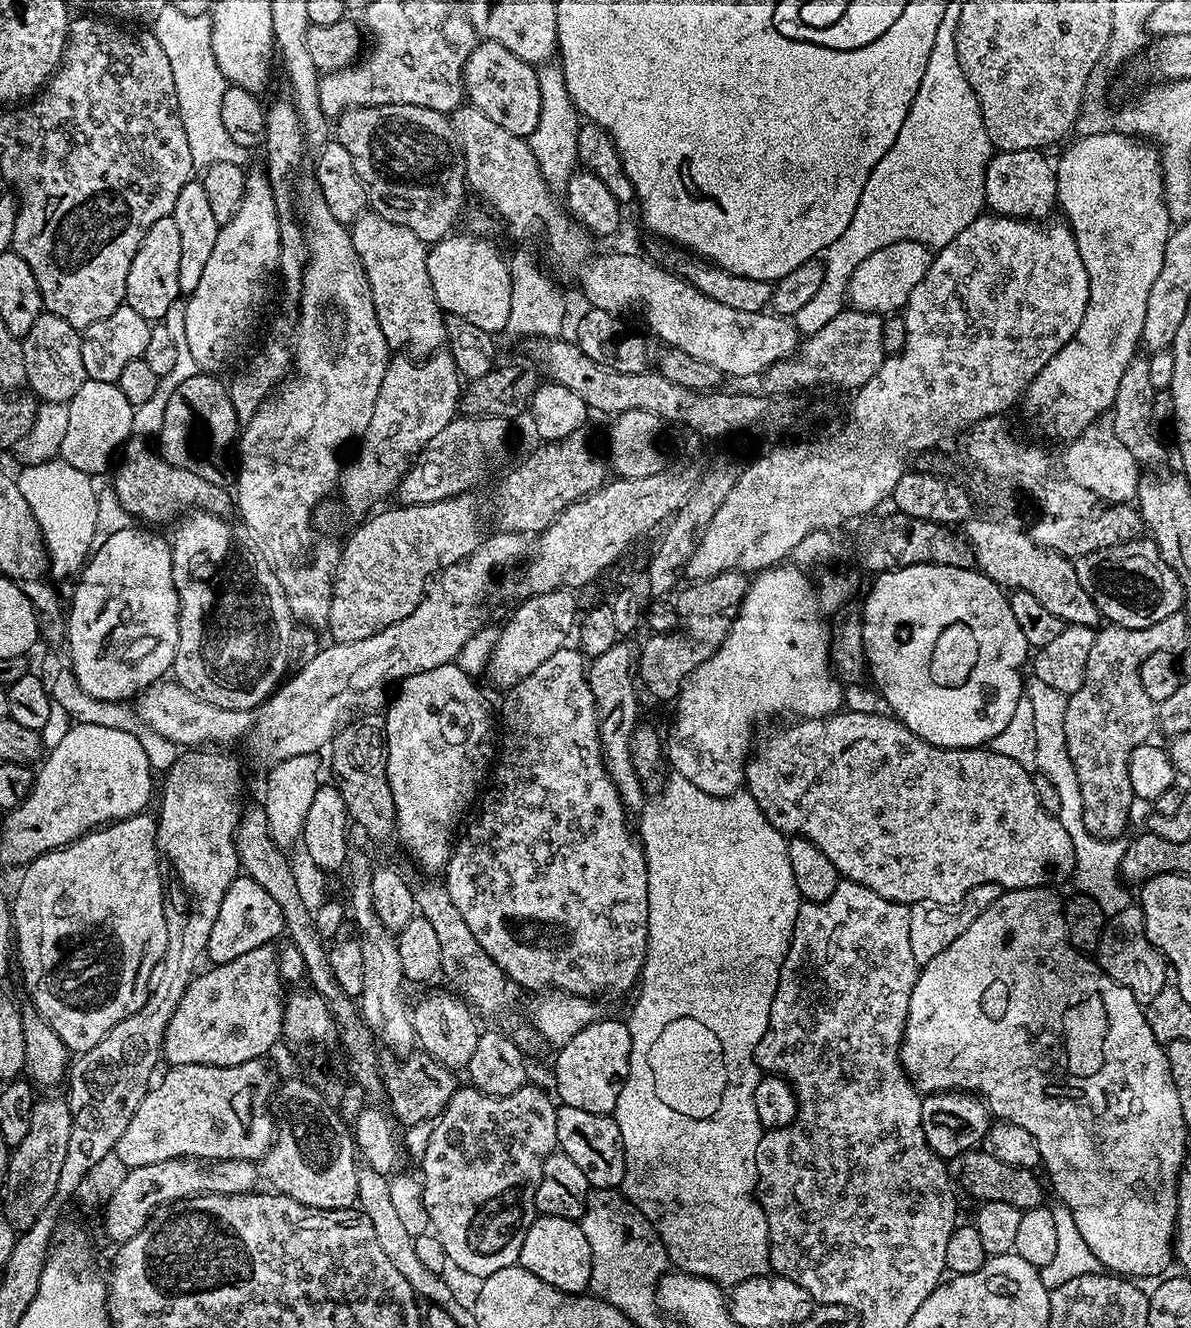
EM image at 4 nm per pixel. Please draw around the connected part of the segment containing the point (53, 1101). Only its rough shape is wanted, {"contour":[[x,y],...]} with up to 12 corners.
{"contour":[[37,1099],[11,1149],[2,1214],[24,1233],[57,1189],[72,1116]]}

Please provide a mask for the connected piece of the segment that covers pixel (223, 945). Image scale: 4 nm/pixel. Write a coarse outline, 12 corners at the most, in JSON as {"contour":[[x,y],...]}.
{"contour":[[245,874],[226,890],[207,959],[225,964],[285,931],[267,890]]}

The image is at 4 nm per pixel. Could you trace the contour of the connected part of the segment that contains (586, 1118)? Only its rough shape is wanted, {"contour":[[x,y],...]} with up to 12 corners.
{"contour":[[556,1109],[556,1142],[593,1189],[623,1185],[615,1115]]}

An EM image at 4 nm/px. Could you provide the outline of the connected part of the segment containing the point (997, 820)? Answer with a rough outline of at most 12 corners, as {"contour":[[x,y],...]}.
{"contour":[[801,719],[746,791],[890,902],[1076,870],[1033,773]]}

